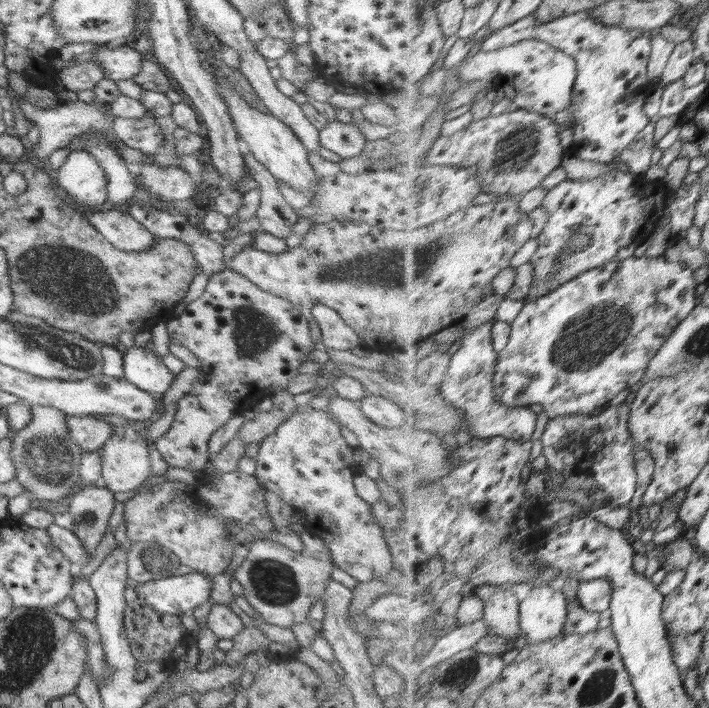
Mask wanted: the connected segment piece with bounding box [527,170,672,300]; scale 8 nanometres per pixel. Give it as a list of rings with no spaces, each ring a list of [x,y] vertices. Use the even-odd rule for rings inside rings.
[[[616,170],[595,180],[567,179],[553,188],[542,206],[550,213],[551,220],[542,235],[537,239],[540,242],[540,247],[531,260],[535,267],[534,283],[536,285],[532,285],[530,288],[527,299],[534,300],[537,297],[546,297],[560,286],[564,286],[567,282],[578,278],[578,276],[593,268],[636,256],[636,250],[652,235],[654,236],[659,222],[666,216],[667,207],[670,205],[670,194],[672,192],[664,188],[662,181],[650,182],[647,180],[646,174],[644,176],[635,176],[628,170]],[[578,228],[580,235],[591,237],[591,244],[584,251],[568,251],[566,261],[556,265],[558,264],[558,261],[556,261],[558,260],[558,254],[569,247],[575,236],[575,229]]]

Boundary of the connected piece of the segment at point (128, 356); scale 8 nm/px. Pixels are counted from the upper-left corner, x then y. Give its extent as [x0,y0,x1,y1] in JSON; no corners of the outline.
[122,345,175,398]

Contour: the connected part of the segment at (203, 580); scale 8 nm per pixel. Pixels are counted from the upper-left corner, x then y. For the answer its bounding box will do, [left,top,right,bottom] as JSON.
[134,573,212,616]

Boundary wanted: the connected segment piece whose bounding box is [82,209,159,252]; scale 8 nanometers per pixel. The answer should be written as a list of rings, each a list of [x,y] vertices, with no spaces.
[[[124,209],[85,211],[82,215],[118,250],[144,252],[159,242],[158,237],[154,237]]]

